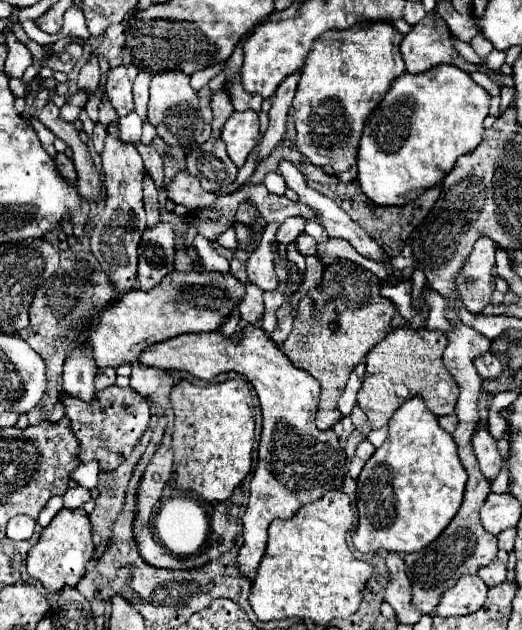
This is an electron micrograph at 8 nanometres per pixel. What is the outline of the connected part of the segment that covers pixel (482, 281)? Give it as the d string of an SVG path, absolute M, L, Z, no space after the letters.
M480 237L468 259L464 261L464 267L460 275L456 277L456 289L464 305L480 313L490 303L490 293L494 291L494 273L496 259L494 259L496 245L488 237Z

